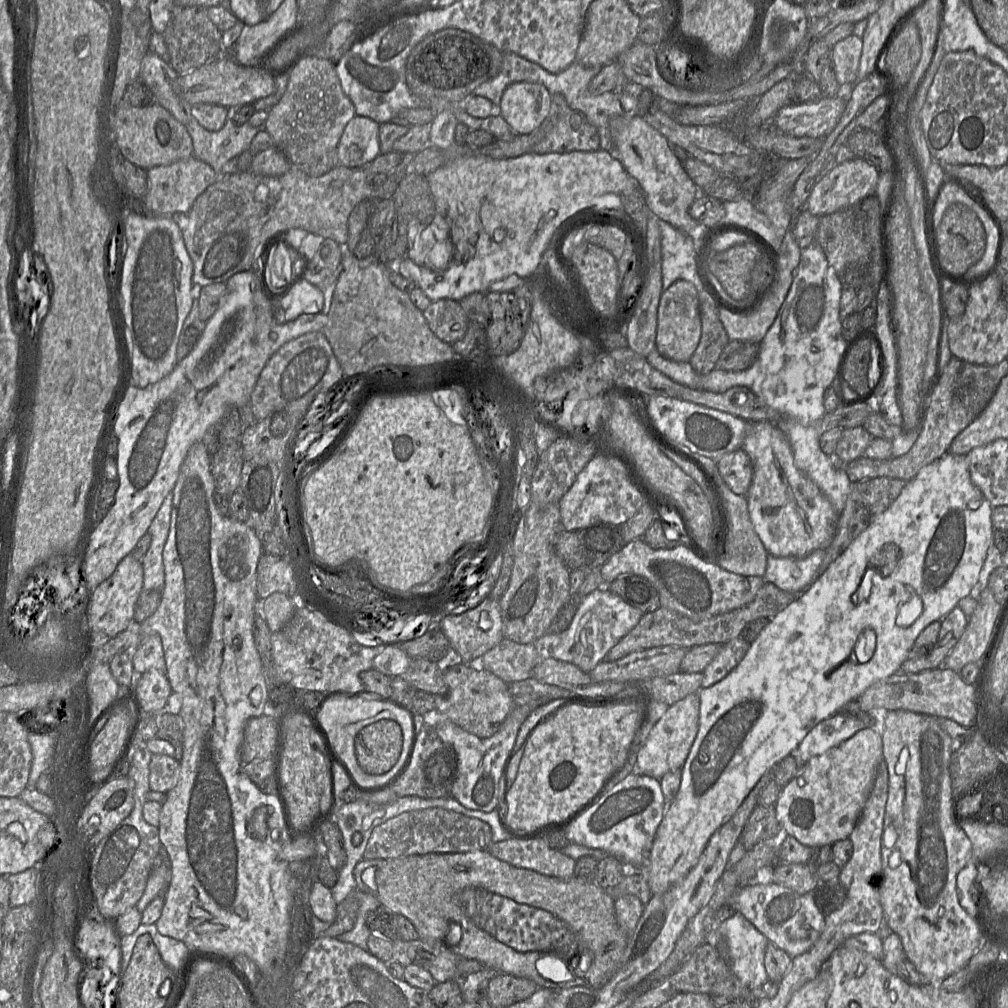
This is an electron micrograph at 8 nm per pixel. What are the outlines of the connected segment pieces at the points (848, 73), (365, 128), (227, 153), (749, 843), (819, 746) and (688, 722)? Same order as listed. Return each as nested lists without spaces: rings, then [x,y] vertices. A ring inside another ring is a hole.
[[[851,34],[847,38],[837,42],[830,49],[836,79],[841,86],[855,84],[858,81],[857,74],[862,48],[862,38]]]
[[[354,116],[346,125],[337,154],[342,166],[365,168],[380,153],[380,124],[365,116]]]
[[[230,109],[224,126],[218,131],[205,129],[196,119],[185,126],[192,138],[193,156],[209,164],[217,174],[230,159],[249,150],[254,136],[266,129],[265,125],[255,127],[248,122],[235,124]]]
[[[756,805],[743,829],[740,843],[749,851],[776,835],[781,835],[781,825],[777,819],[775,806]]]
[[[837,713],[816,724],[792,754],[801,767],[812,757],[825,753],[866,727],[868,726],[860,719]]]
[[[699,693],[687,695],[670,705],[650,730],[645,742],[635,756],[635,772],[660,779],[670,771],[682,769],[699,728]]]

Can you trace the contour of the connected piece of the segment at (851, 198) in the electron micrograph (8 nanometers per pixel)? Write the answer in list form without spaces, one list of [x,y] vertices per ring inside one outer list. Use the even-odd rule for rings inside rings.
[[[854,158],[836,165],[813,188],[804,209],[816,216],[828,215],[875,194],[880,171],[872,164]]]

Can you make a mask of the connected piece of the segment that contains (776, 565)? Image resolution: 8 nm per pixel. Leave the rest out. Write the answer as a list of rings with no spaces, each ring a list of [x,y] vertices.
[[[817,549],[801,558],[778,557],[768,553],[763,578],[783,591],[801,594],[818,577],[825,555],[826,549]]]

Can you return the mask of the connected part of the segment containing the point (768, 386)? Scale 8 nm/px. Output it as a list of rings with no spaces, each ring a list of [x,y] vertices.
[[[815,242],[801,251],[800,263],[790,290],[778,315],[760,343],[760,353],[755,363],[743,371],[725,371],[714,369],[707,375],[699,375],[689,362],[676,362],[663,357],[657,349],[647,357],[647,361],[655,369],[673,381],[692,389],[723,393],[735,386],[747,387],[756,393],[765,403],[783,415],[783,420],[773,423],[787,436],[794,454],[796,466],[802,470],[828,497],[834,509],[840,515],[852,490],[852,482],[848,478],[844,463],[837,455],[827,455],[819,443],[820,435],[815,423],[824,416],[824,392],[831,386],[834,378],[840,375],[840,366],[849,345],[842,334],[842,318],[840,299],[843,284],[835,270],[829,265],[821,246]]]

